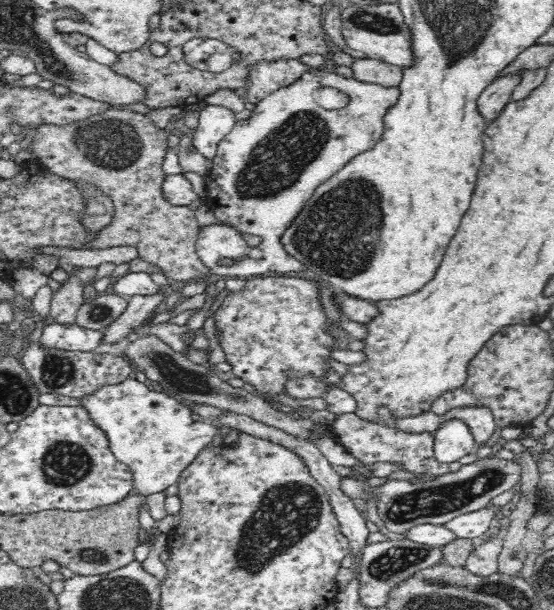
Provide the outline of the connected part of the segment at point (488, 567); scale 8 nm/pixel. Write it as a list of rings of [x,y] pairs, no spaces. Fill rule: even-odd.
[[[501,527],[498,535],[487,536],[486,540],[471,552],[465,567],[478,576],[490,576],[494,572],[499,572],[497,558],[507,532],[508,527]]]

